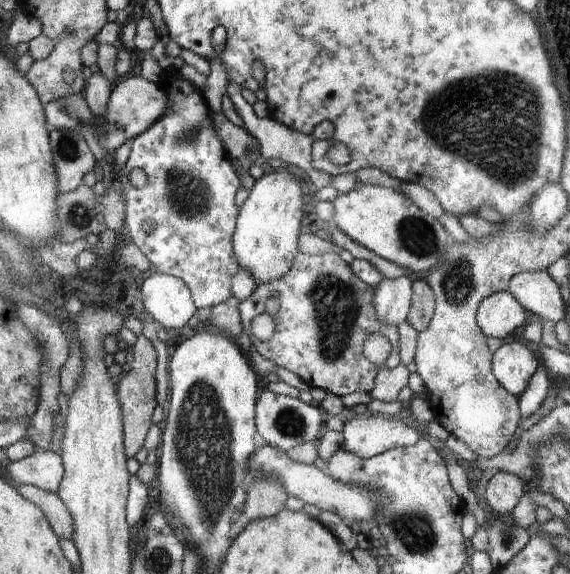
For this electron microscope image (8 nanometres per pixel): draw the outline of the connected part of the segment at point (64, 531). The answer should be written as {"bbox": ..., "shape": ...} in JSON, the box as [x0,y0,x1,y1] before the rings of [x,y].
{"bbox":[16,485,73,540],"shape":[[[32,485],[19,486],[16,489],[26,500],[40,508],[59,539],[71,540],[73,535],[72,517],[57,493],[51,493]]]}

